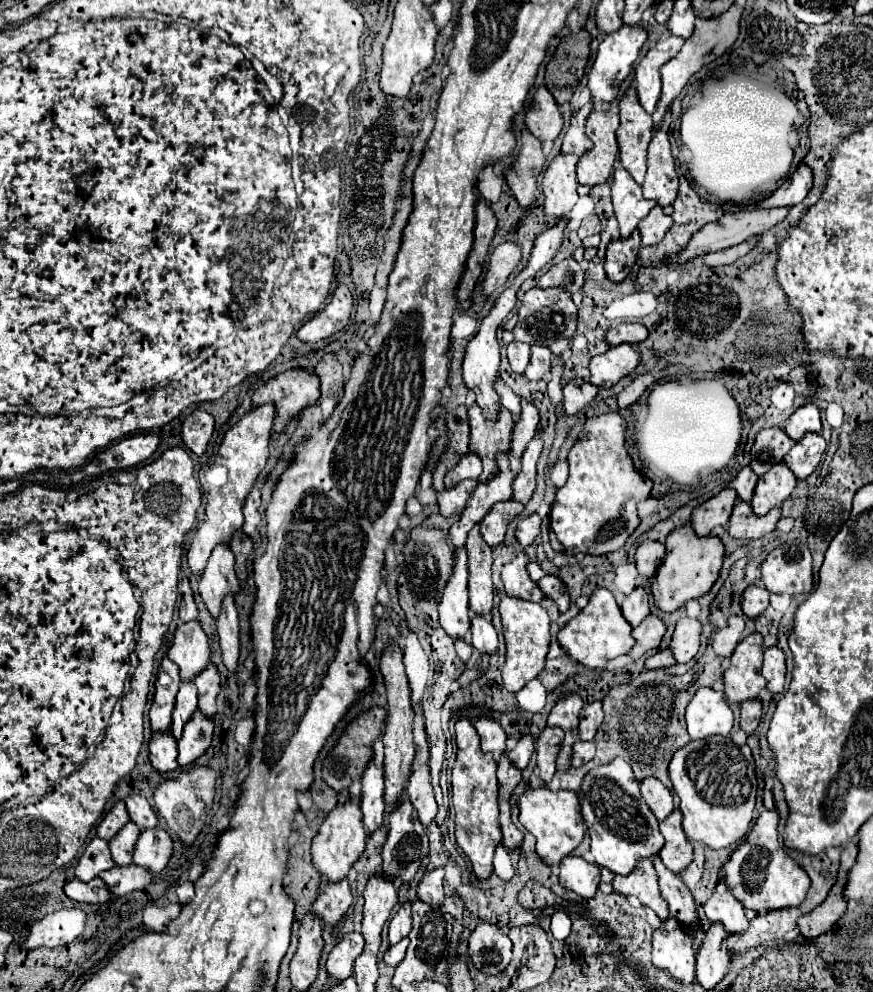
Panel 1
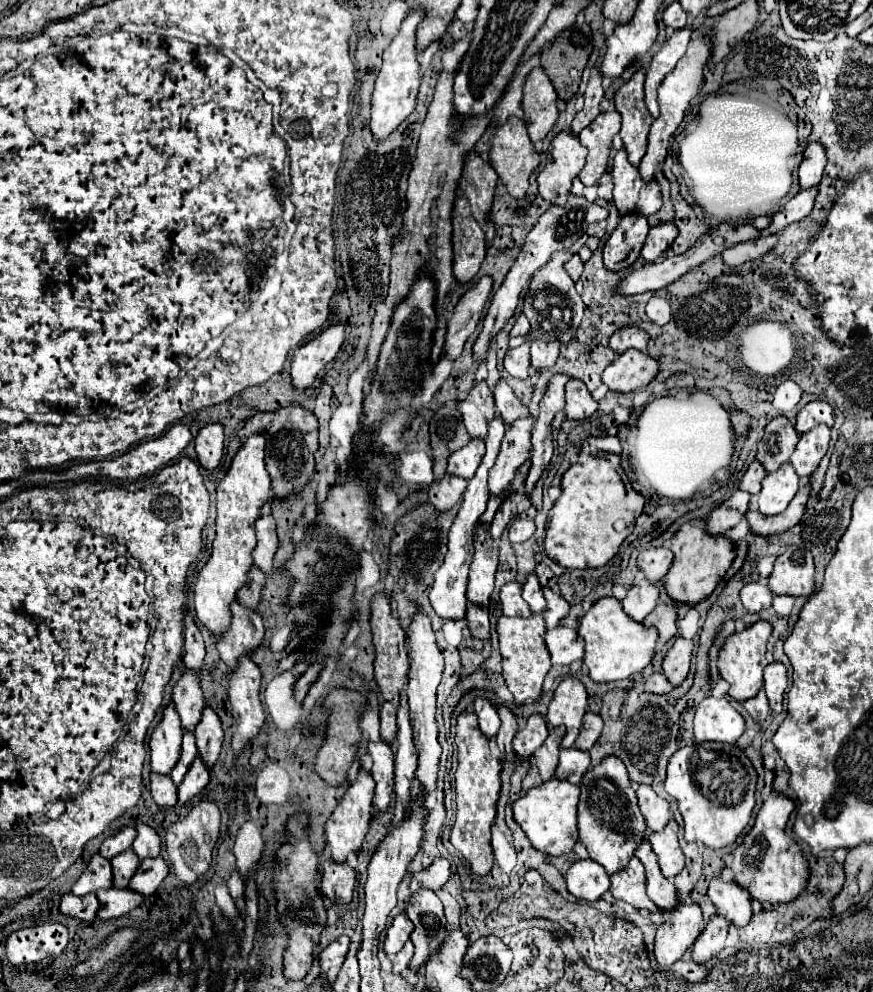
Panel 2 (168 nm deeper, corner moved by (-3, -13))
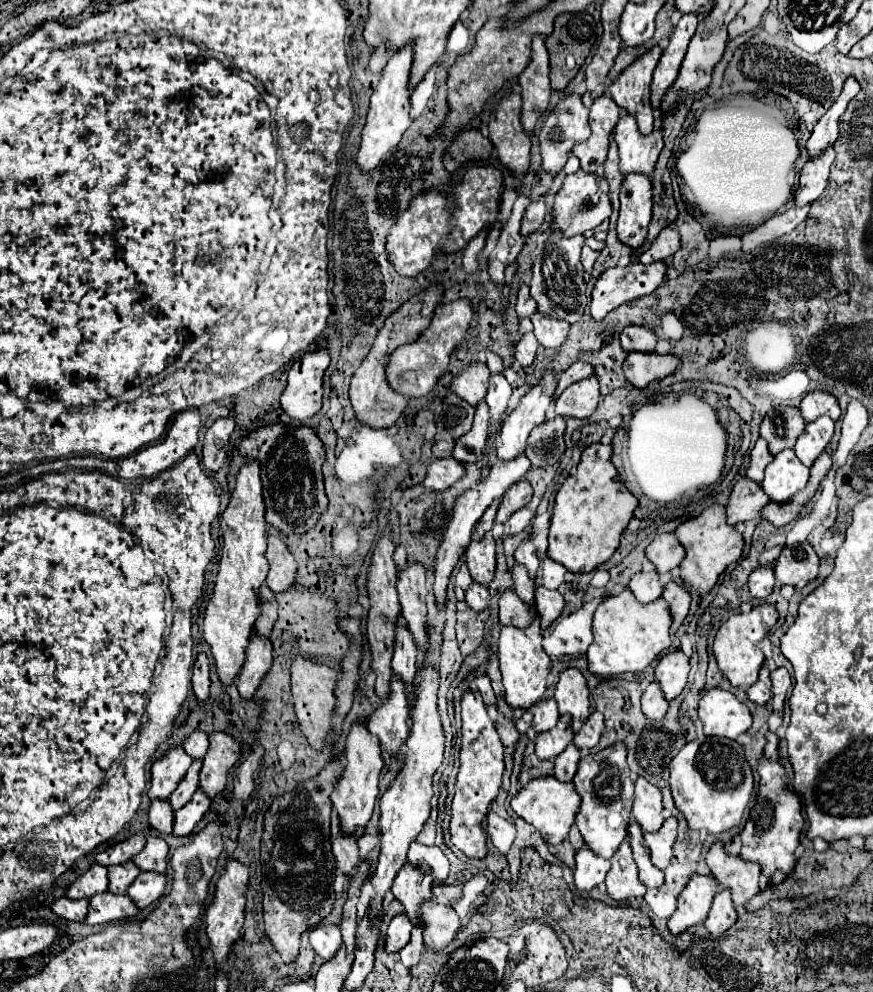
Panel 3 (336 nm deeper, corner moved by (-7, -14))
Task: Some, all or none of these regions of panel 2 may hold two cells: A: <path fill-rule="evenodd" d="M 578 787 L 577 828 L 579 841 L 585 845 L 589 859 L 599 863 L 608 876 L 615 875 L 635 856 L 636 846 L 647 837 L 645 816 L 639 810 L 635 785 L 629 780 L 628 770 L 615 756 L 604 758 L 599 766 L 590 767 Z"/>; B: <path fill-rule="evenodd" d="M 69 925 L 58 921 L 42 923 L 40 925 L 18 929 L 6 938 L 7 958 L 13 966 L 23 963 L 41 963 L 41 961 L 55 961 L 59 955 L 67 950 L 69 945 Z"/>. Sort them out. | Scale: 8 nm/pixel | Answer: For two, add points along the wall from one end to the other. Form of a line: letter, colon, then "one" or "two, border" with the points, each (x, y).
A: one
B: one

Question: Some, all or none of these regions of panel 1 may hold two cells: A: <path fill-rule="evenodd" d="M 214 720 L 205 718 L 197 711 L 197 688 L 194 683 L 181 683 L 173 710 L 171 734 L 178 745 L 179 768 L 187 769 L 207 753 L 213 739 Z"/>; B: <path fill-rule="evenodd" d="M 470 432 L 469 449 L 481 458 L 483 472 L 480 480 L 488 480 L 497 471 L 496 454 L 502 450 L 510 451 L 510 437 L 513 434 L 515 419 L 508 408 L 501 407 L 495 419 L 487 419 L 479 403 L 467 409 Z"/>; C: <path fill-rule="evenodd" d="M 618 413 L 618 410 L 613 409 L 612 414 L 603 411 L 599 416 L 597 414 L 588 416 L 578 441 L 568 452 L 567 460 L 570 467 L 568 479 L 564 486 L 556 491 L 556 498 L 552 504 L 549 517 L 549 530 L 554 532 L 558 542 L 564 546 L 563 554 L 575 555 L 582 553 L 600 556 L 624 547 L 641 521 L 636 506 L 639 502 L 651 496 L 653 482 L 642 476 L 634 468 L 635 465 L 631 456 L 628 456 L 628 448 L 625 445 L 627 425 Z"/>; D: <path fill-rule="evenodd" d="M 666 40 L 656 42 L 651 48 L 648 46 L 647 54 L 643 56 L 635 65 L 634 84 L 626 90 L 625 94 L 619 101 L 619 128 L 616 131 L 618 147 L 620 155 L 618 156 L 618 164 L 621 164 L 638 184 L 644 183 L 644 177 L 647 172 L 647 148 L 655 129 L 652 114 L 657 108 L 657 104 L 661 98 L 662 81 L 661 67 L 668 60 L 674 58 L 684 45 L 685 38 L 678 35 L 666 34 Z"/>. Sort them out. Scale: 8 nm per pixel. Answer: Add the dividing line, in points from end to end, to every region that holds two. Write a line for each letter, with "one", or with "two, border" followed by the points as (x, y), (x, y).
A: two, border (196, 710), (183, 726), (178, 743)
B: one
C: one
D: two, border (634, 84), (639, 103), (651, 115)

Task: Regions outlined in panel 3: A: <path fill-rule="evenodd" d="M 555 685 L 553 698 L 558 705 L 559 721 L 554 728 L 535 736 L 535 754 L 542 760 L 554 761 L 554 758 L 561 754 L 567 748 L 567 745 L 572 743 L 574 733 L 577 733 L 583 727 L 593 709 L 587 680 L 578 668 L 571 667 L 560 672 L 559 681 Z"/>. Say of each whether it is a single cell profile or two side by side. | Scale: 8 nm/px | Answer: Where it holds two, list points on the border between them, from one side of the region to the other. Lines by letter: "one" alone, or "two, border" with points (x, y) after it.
A: two, border (559, 715), (561, 713), (568, 713), (570, 715), (571, 729), (574, 732)

